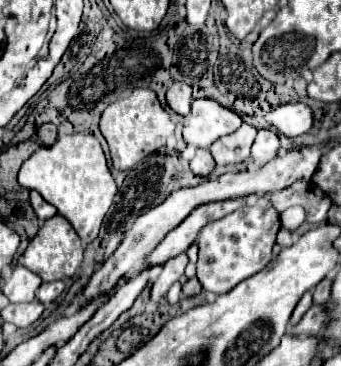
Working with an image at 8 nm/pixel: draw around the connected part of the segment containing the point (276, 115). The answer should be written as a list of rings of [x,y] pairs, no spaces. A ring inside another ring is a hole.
[[[289,103],[273,109],[265,119],[289,139],[307,133],[313,127],[313,109],[305,103]]]

